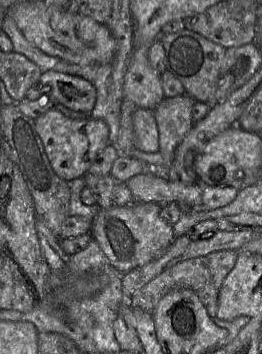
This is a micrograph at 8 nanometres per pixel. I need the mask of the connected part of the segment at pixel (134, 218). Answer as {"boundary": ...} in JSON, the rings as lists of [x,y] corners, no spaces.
{"boundary":[[[132,202],[124,206],[112,205],[96,212],[91,227],[91,236],[96,240],[110,265],[120,274],[143,266],[161,254],[174,240],[172,226],[160,216],[161,205],[155,202]]]}

